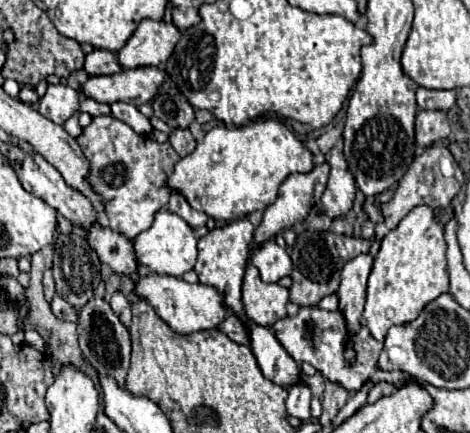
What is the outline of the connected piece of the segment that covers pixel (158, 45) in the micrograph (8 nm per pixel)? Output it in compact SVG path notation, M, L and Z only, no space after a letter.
M144 19L124 49L118 51L120 65L124 65L124 69L164 67L176 41L180 41L180 31L174 23Z

